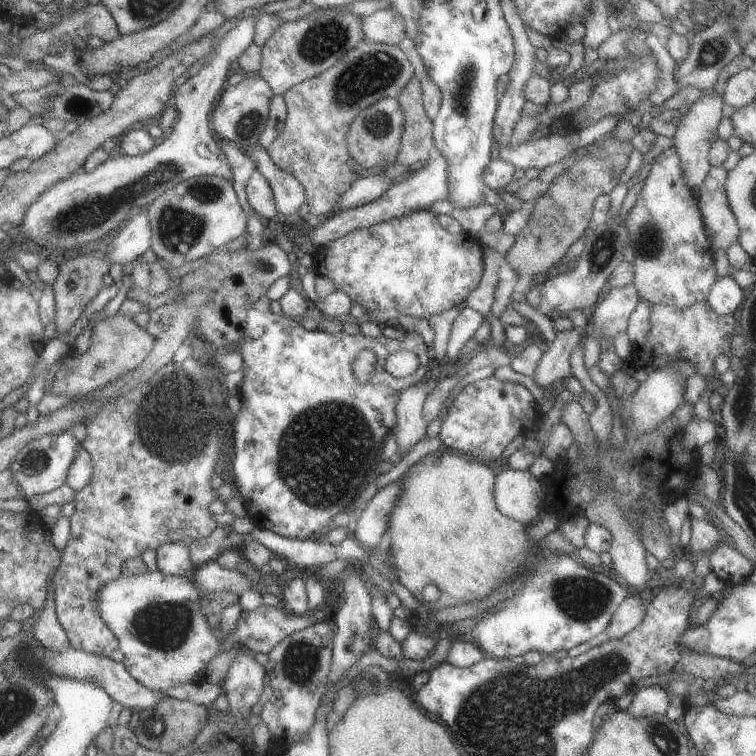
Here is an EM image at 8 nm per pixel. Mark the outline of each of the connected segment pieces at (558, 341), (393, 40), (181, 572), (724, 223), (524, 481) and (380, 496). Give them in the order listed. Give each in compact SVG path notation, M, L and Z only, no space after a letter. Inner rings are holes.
M571 328L565 332L557 332L553 342L549 344L549 350L543 352L541 360L537 362L535 368L535 384L537 386L549 386L549 384L559 384L563 378L571 376L571 364L569 356L575 348L579 348L585 342L585 330L581 328Z
M385 8L373 12L361 20L361 32L365 42L385 42L385 44L399 44L405 34L405 20L395 8Z
M163 544L155 552L155 564L157 572L163 576L177 576L177 578L189 578L197 566L191 564L189 560L189 550L183 544Z
M713 166L709 168L703 186L699 188L699 194L695 196L697 210L701 214L701 222L705 230L709 232L711 248L723 248L727 250L731 244L737 242L737 224L735 218L729 210L727 204L727 194L725 194L725 180L727 180L727 170L723 166Z
M501 470L493 478L491 496L503 516L517 520L525 528L535 524L543 514L541 502L545 492L541 482L531 478L527 470Z
M391 482L387 486L383 486L383 490L379 490L363 508L363 512L359 514L359 518L355 520L355 526L349 534L349 538L355 538L355 542L359 546L379 546L381 538L383 538L383 530L387 526L387 516L389 510L395 502L399 494L399 484Z

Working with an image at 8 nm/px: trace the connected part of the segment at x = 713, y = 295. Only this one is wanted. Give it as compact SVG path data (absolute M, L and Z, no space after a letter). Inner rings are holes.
M729 276L719 278L707 296L707 306L717 316L737 316L737 310L741 306L745 290L741 290Z

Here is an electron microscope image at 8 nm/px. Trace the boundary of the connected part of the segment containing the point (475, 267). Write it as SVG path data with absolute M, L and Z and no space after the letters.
M429 210L411 212L401 218L393 218L389 222L379 222L371 226L353 228L341 238L327 242L313 250L313 270L317 276L329 278L335 290L345 292L351 302L359 302L369 310L367 320L383 326L397 312L403 312L411 318L425 318L433 314L441 314L453 306L465 302L471 290L477 288L483 276L483 250L477 236L469 232L449 232L437 224L437 214Z

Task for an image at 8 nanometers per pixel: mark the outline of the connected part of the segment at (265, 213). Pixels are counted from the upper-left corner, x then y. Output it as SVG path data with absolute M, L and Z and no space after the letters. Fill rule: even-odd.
M255 170L247 178L245 194L247 194L247 204L251 206L251 210L255 210L255 214L259 214L259 218L265 218L271 222L279 220L279 214L277 214L275 202L273 202L273 194L259 170Z

